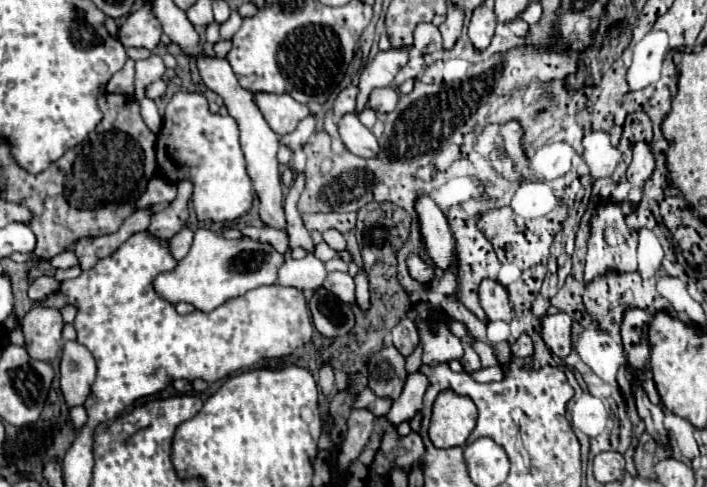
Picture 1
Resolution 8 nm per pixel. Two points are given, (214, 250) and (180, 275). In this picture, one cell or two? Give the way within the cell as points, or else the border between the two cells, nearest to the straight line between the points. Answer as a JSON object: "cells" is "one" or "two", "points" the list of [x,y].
{"cells":"one","points":[[208,252]]}

